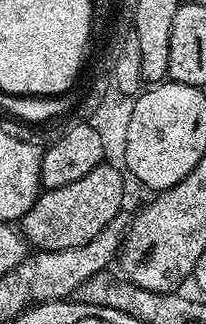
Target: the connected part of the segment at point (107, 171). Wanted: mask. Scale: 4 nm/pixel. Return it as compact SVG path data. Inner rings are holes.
M102 162L95 166L95 170L91 170L91 174L83 174L83 178L71 182L71 186L44 189L31 210L19 221L20 231L26 241L34 249L50 252L67 250L70 246L83 246L94 240L99 230L107 226L107 222L122 215L126 177L122 169L118 168L112 168L109 162Z

